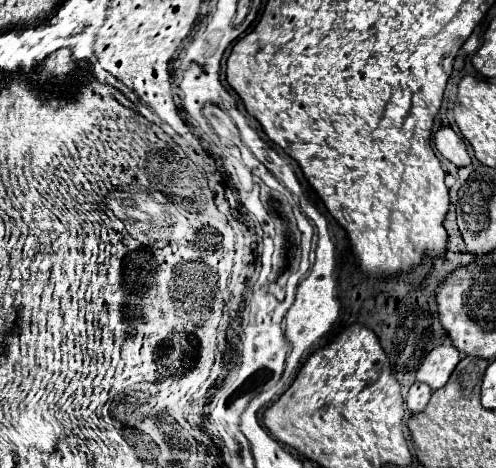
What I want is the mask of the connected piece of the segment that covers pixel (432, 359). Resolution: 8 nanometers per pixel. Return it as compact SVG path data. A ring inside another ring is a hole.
M441 344L425 356L421 366L417 368L415 378L427 384L431 390L439 390L449 380L457 362L459 362L459 352L453 346Z

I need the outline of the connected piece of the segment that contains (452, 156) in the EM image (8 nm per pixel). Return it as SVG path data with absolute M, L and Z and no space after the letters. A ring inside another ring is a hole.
M439 128L435 134L435 148L455 166L469 166L471 156L467 152L467 144L459 138L451 128Z

